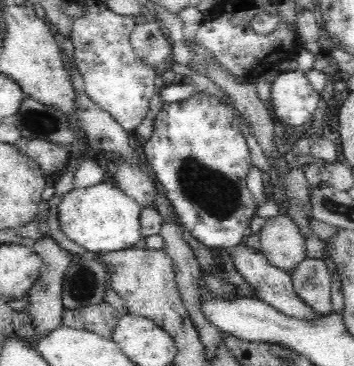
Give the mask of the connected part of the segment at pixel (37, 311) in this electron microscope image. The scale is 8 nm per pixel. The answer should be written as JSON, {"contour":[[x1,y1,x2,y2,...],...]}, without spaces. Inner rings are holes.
{"contour":[[44,236,38,239,32,249,42,257,43,265,38,273,36,282,26,296,27,307,25,311,31,318,34,327,34,334,26,341,30,342,30,346,38,346,42,338,46,338,46,335,51,330,63,324,62,313,65,309,62,298,63,282,66,270,70,266,73,257,72,253,60,247,51,236]]}

